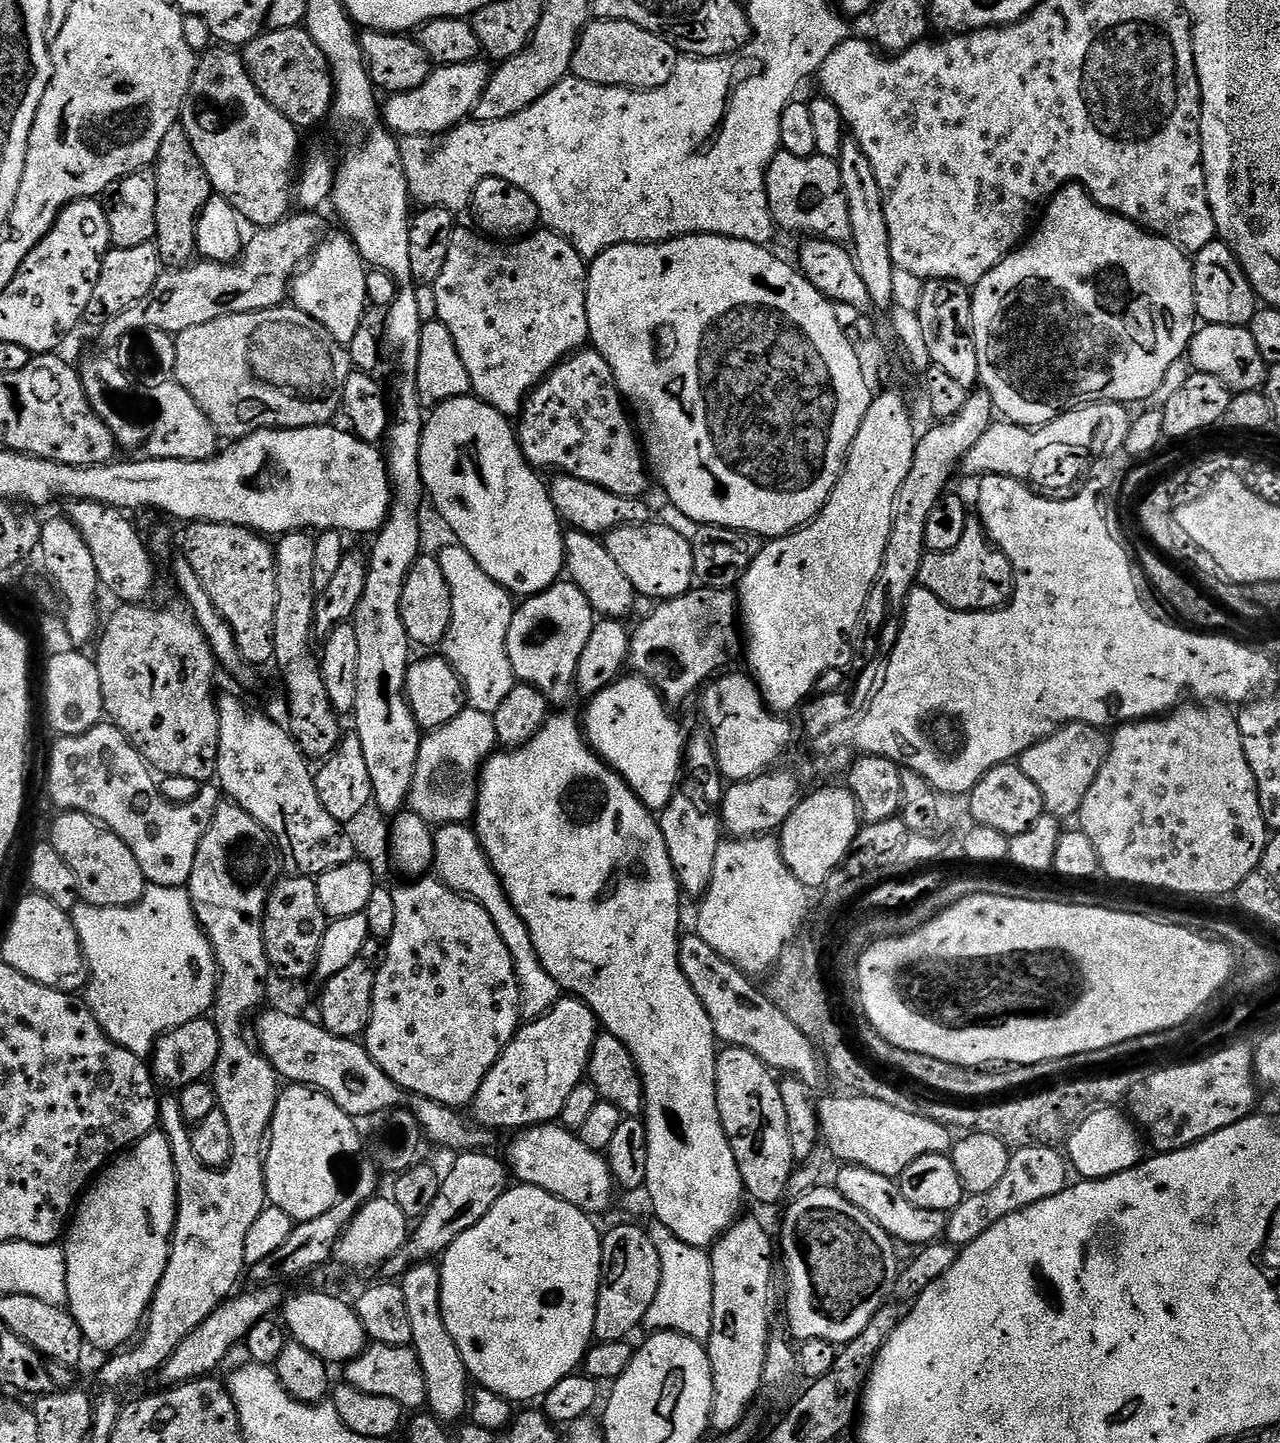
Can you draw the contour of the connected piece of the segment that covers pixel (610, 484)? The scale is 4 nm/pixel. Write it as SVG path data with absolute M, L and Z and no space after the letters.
M581 350L572 353L568 359L563 360L546 379L540 381L540 383L524 397L524 406L521 408L518 417L518 439L520 441L522 454L526 457L529 464L537 470L553 468L551 470L553 473L582 478L582 482L594 482L594 486L602 486L602 490L610 490L610 494L618 494L619 496L643 497L645 495L644 491L648 488L648 480L650 484L650 469L646 463L641 441L638 439L637 429L630 419L630 412L626 407L626 401L620 394L620 388L616 385L616 379L610 370L610 366L606 362L606 358L602 358L602 354L598 354L595 350Z

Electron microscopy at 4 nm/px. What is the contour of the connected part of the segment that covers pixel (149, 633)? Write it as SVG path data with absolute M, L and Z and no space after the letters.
M177 602L177 604L170 605L169 608L148 607L144 604L124 604L120 606L120 609L109 618L108 625L105 628L103 625L102 631L99 633L98 643L95 645L95 648L97 648L96 652L94 651L94 659L98 678L102 682L102 702L104 703L105 717L115 724L118 730L122 730L122 734L126 734L126 738L140 751L149 768L155 770L161 777L163 777L162 775L177 776L180 780L211 781L216 774L218 742L220 741L220 719L216 709L218 696L217 693L212 693L212 683L216 680L216 672L218 673L216 656L210 650L210 642L206 642L198 622L192 617L191 610L183 603Z

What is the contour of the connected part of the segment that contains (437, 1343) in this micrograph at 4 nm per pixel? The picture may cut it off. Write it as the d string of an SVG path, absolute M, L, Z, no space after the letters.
M432 1262L413 1264L411 1268L404 1271L403 1276L399 1277L398 1283L400 1285L400 1289L402 1290L402 1294L406 1297L406 1307L408 1308L410 1317L410 1334L412 1335L412 1343L410 1347L413 1348L418 1354L418 1362L422 1366L422 1374L426 1378L426 1398L428 1399L428 1403L426 1405L427 1411L431 1413L431 1415L435 1416L441 1424L445 1426L455 1425L457 1422L460 1422L455 1422L455 1420L460 1420L462 1418L465 1419L468 1410L470 1403L470 1377L468 1371L466 1370L466 1362L462 1362L462 1354L458 1354L458 1346L454 1346L454 1338L450 1338L450 1330L446 1330L446 1318L442 1318L442 1302L440 1301L442 1298L442 1278L440 1277L439 1267Z

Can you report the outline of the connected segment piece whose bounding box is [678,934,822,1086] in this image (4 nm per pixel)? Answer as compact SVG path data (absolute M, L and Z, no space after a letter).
M695 934L681 935L678 962L694 994L698 994L698 1002L706 1006L706 1014L710 1014L710 1022L721 1045L750 1050L750 1054L758 1054L773 1072L795 1074L802 1082L816 1086L820 1080L820 1068L822 1072L822 1060L816 1045L802 1034L795 1019L791 1015L788 1017L774 1001L767 1000L735 964L723 960L718 950Z

